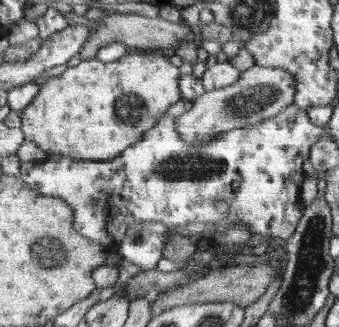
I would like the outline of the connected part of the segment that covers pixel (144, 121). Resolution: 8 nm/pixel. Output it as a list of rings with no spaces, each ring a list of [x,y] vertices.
[[[153,50],[143,54],[128,53],[117,61],[111,63],[102,62],[99,59],[81,61],[73,67],[68,67],[61,75],[49,78],[47,82],[42,85],[40,95],[22,112],[22,131],[25,133],[25,140],[34,141],[38,148],[52,158],[68,158],[74,160],[88,160],[88,161],[110,161],[119,158],[129,147],[132,147],[135,142],[142,141],[147,131],[153,130],[163,120],[163,117],[174,107],[177,103],[183,101],[183,93],[181,93],[181,69],[179,66],[173,65],[169,59],[168,52]]]

